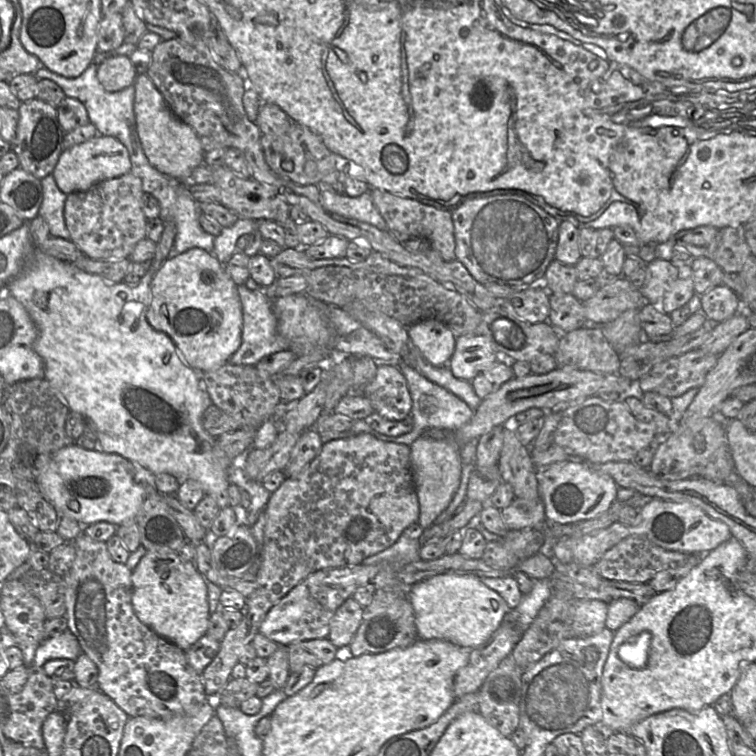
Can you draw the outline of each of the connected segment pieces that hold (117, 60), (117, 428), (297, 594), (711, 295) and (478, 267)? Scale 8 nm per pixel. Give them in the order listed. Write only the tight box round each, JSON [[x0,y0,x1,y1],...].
[[97,55,138,92],[6,215,232,509],[259,565,378,646],[700,286,742,323],[452,193,559,286]]

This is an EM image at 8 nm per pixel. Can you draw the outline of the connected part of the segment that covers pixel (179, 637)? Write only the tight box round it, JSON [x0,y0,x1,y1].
[131,551,211,651]

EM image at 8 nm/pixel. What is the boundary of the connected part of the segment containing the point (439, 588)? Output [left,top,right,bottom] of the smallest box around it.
[408,574,511,649]

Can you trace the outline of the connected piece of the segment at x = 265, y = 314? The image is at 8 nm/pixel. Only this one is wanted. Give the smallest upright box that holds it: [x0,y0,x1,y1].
[228,284,289,366]

